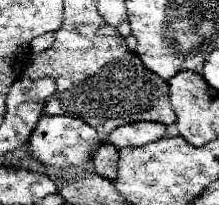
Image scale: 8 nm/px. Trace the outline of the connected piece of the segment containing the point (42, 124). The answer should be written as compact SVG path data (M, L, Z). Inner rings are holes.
M43 114L29 138L29 144L31 144L33 158L37 158L43 164L53 166L55 170L69 172L69 170L83 166L85 162L89 162L93 158L93 154L99 148L99 138L97 138L97 132L79 118Z

